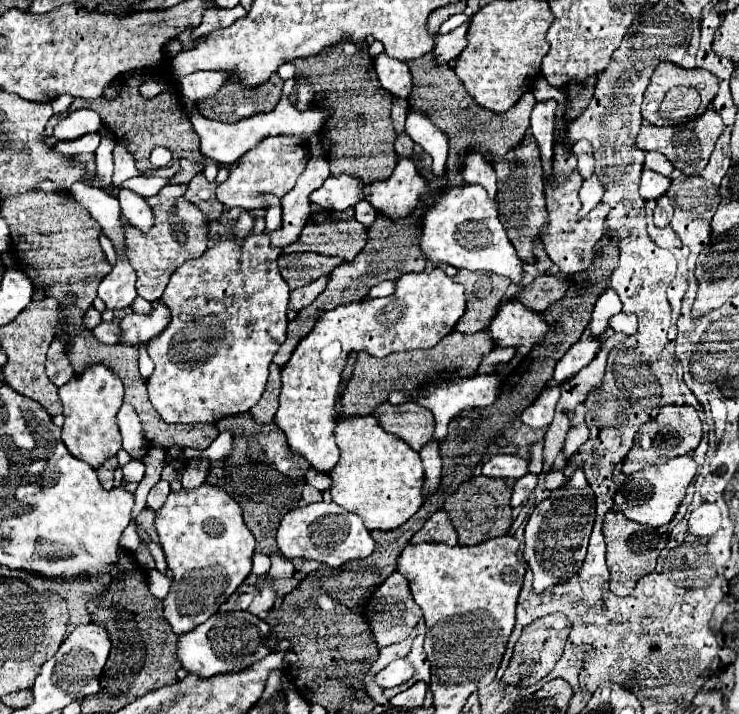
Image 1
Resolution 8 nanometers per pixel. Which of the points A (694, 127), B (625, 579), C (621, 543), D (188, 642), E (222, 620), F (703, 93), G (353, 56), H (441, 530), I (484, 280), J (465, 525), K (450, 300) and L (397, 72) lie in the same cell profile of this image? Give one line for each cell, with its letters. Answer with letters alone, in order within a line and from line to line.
A
B C
D E
F
G
H
I
J
K
L

